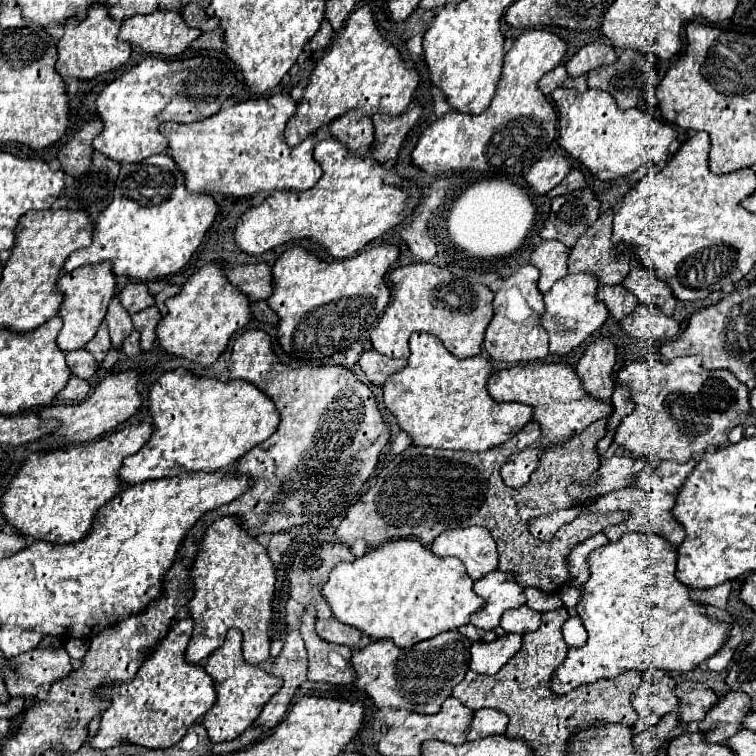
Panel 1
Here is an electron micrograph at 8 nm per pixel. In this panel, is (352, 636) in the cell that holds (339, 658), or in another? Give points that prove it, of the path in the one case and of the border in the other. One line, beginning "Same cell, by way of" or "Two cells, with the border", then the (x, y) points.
Two cells, with the border (318, 618), (315, 629), (317, 635), (322, 637), (322, 640), (328, 641), (330, 644), (350, 645), (352, 648)

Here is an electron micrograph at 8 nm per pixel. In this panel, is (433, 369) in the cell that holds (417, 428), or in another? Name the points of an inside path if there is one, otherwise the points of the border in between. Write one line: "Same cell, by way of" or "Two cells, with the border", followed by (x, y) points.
Same cell, by way of (428, 399)

